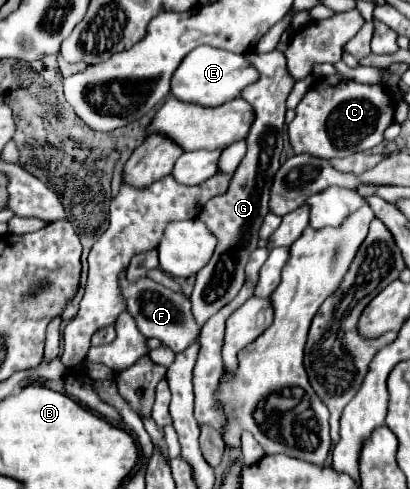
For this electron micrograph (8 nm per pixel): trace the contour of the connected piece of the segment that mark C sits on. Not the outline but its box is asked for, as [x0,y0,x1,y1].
[288,74,394,158]

